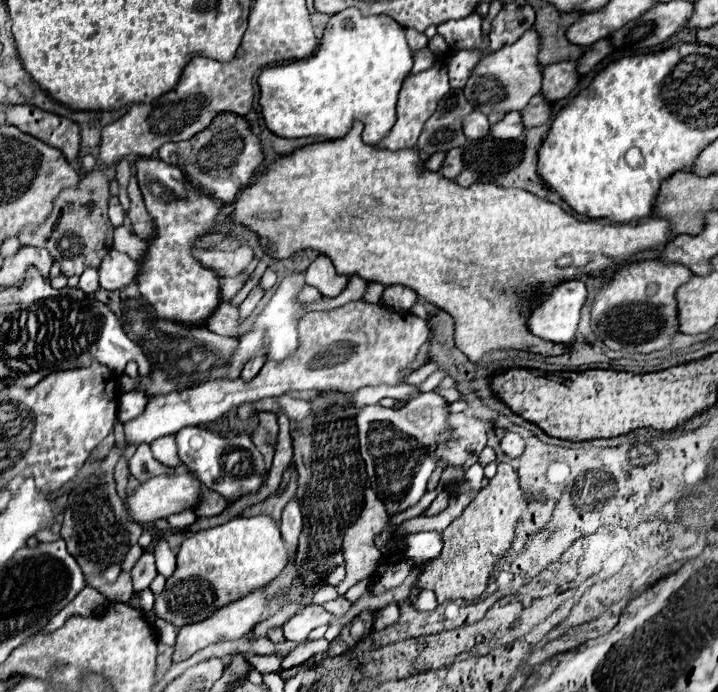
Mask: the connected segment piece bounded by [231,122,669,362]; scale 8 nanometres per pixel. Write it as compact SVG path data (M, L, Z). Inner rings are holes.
M355 122L353 128L347 132L347 136L339 138L339 140L323 140L323 142L313 142L307 144L303 148L293 150L291 154L277 158L273 164L267 166L267 170L253 180L249 186L245 186L235 202L233 202L233 212L231 212L231 222L233 224L243 224L249 230L253 230L257 236L261 236L263 240L267 240L269 250L273 252L273 256L277 260L285 260L291 254L299 252L299 250L315 250L319 254L325 254L331 258L331 262L335 264L339 274L345 276L361 276L367 282L379 282L383 286L391 286L391 284L403 284L409 286L411 290L417 292L417 296L425 298L427 302L435 304L437 308L445 310L453 322L455 322L455 346L471 360L477 362L483 354L487 354L489 350L499 350L499 348L517 348L517 350L531 350L535 354L541 356L559 356L569 352L567 344L549 344L537 336L533 336L529 332L529 328L525 328L525 322L529 318L529 312L533 310L533 306L539 304L541 294L545 294L547 290L551 290L553 286L557 286L561 280L577 280L581 274L589 274L589 276L603 276L607 270L611 270L617 264L629 262L633 258L633 254L641 252L641 250L661 250L667 242L669 242L669 222L661 220L661 218L645 218L639 220L635 226L633 224L605 224L600 220L581 221L573 218L571 214L567 214L565 210L561 210L557 204L547 202L527 190L519 190L519 188L499 188L495 184L473 184L469 188L461 188L459 184L455 184L453 180L443 178L439 172L429 172L425 168L425 164L419 158L419 150L411 148L411 150L397 150L397 152L389 152L389 150L377 150L369 144L365 144L361 140L361 130L363 124Z

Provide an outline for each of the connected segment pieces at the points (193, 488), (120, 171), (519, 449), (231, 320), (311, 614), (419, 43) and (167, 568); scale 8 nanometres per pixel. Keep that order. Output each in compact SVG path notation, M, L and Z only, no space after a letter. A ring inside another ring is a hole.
M183 470L181 474L173 474L173 476L155 476L143 484L139 484L135 488L135 492L129 494L125 510L127 510L129 520L133 520L137 524L151 524L159 518L177 514L185 508L193 508L193 504L201 496L201 492L203 492L203 484L197 480L197 476L189 474L187 470Z
M121 160L117 164L117 172L115 172L115 180L119 182L119 202L121 206L127 210L129 208L129 198L127 198L127 184L131 178L131 166L127 160Z
M505 432L505 436L501 438L501 444L499 446L501 446L501 452L505 456L509 456L509 458L517 458L525 450L523 438L519 434L515 434L515 432Z
M221 302L219 308L213 312L207 328L211 332L223 334L223 336L237 336L241 324L243 322L239 320L239 310L235 306L231 306L229 302Z
M305 606L283 624L283 636L285 640L303 642L307 640L313 628L317 628L319 624L331 624L331 622L333 622L333 614L329 614L323 606Z
M407 30L407 42L409 42L409 48L413 52L421 50L423 46L427 46L427 42L423 42L423 34L417 32L417 30Z
M159 540L153 548L153 554L155 554L155 562L157 562L157 572L163 574L165 578L169 578L175 570L175 554L167 546L167 540Z

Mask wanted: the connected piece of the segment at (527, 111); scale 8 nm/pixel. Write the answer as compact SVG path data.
M541 94L533 96L529 100L529 104L521 110L521 120L525 124L525 128L535 128L545 124L549 118L549 104L545 102L545 98Z

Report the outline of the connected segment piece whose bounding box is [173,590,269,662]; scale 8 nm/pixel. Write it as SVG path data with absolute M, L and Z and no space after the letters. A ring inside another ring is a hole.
M257 590L257 592L251 592L249 596L245 596L241 600L235 600L233 604L227 604L225 608L219 608L213 616L209 616L209 620L201 620L197 624L185 624L185 628L177 630L177 640L173 644L173 662L187 660L197 650L201 650L209 644L215 644L221 640L237 640L237 638L245 636L259 622L259 616L263 614L267 604L269 604L269 600L265 598L265 592Z

